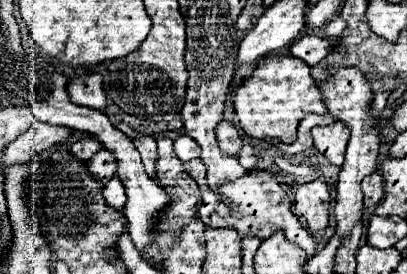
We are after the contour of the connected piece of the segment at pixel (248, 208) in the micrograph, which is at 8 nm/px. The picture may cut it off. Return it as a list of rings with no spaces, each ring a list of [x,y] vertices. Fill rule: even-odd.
[[[199,158],[189,160],[183,166],[185,166],[185,172],[197,182],[197,186],[201,190],[199,218],[203,220],[205,226],[233,228],[239,232],[239,236],[257,236],[261,240],[269,238],[275,230],[283,230],[291,242],[295,242],[303,250],[307,250],[309,258],[315,254],[317,242],[307,234],[307,230],[299,224],[295,214],[291,212],[291,200],[271,172],[265,172],[259,168],[247,170],[247,176],[241,176],[241,180],[225,182],[225,184],[221,184],[219,192],[213,192],[207,184],[207,176],[205,176],[207,168]]]

